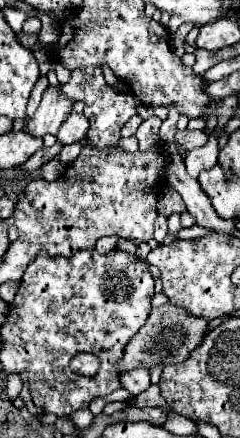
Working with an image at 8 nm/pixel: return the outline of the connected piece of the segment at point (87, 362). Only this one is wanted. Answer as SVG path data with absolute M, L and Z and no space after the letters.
M79 353L71 359L71 371L75 371L77 375L95 377L97 369L99 369L99 359L91 353Z

